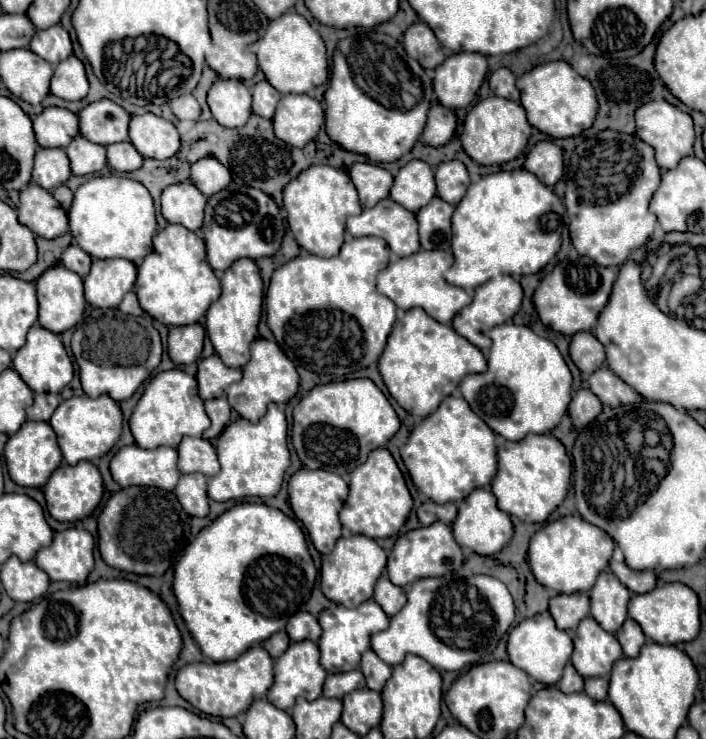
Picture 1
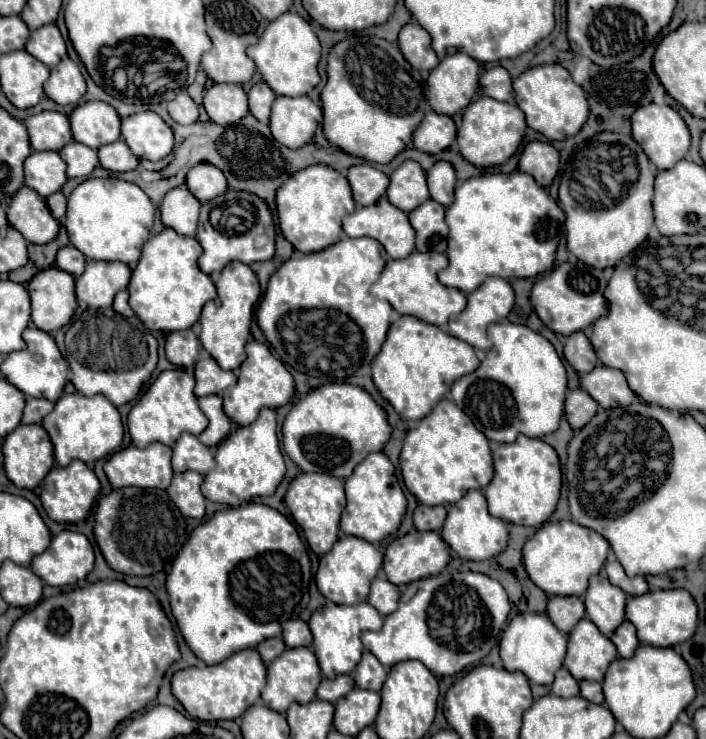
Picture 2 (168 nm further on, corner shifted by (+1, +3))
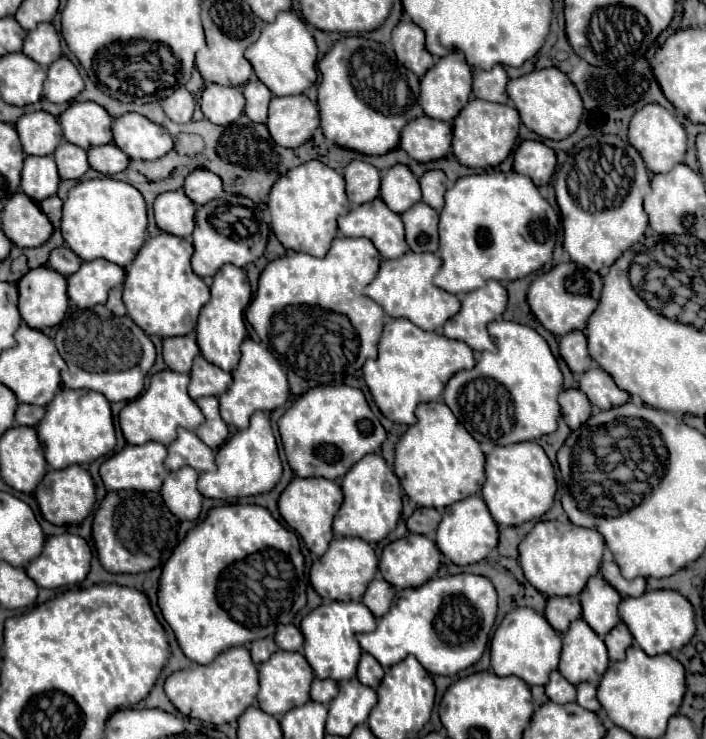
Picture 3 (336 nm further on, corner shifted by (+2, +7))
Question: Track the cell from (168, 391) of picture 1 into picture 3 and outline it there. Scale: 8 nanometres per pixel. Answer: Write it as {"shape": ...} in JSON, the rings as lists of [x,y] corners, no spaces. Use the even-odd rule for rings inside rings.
{"shape":[[[163,369],[151,375],[149,387],[135,401],[129,401],[119,415],[119,425],[127,443],[143,445],[147,441],[159,441],[163,445],[169,445],[175,441],[179,427],[195,431],[199,425],[203,425],[203,413],[199,413],[199,407],[187,395],[187,385],[189,375],[175,373],[171,369]]]}

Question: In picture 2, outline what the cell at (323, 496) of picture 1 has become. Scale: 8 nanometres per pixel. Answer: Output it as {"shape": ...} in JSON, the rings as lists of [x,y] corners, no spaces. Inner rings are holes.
{"shape":[[[300,473],[290,483],[284,503],[286,503],[288,511],[292,513],[294,521],[302,527],[310,549],[316,555],[326,555],[338,539],[338,521],[340,521],[340,513],[346,505],[342,481],[332,475],[326,475],[326,473]]]}

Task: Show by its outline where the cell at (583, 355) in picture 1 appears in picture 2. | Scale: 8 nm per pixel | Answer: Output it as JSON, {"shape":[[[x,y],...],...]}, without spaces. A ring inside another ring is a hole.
{"shape":[[[578,331],[572,333],[564,343],[564,357],[576,369],[576,373],[588,373],[598,365],[598,357],[588,341],[588,337]]]}

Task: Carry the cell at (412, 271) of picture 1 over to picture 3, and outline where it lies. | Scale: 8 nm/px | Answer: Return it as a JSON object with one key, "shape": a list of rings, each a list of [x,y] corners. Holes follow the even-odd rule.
{"shape":[[[407,251],[399,259],[383,261],[377,277],[363,289],[367,297],[377,301],[389,317],[405,317],[425,331],[439,331],[447,319],[459,313],[461,303],[453,293],[433,285],[433,277],[441,267],[441,257],[435,253]]]}

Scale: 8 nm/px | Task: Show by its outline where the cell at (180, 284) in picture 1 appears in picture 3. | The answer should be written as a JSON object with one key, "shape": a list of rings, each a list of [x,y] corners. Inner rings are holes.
{"shape":[[[159,233],[159,235],[155,235],[155,237],[149,237],[147,241],[145,241],[145,245],[143,245],[143,249],[137,253],[137,257],[135,257],[135,261],[131,261],[131,265],[129,265],[129,269],[127,269],[127,279],[125,279],[125,289],[123,289],[123,303],[125,303],[125,307],[127,307],[127,315],[147,333],[147,335],[161,335],[161,337],[173,337],[173,335],[187,335],[187,333],[191,333],[193,329],[195,329],[195,323],[197,323],[197,317],[199,317],[199,311],[201,311],[201,307],[209,301],[209,287],[205,285],[205,281],[191,269],[191,263],[189,263],[189,259],[191,259],[191,255],[193,255],[193,245],[187,241],[187,239],[183,239],[183,237],[177,237],[177,235],[171,235],[171,233]]]}

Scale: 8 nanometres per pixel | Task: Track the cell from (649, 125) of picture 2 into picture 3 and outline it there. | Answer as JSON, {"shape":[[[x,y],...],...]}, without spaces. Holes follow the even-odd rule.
{"shape":[[[651,103],[633,115],[629,123],[629,143],[641,153],[651,173],[667,173],[677,163],[683,163],[685,149],[687,149],[687,135],[685,135],[683,125],[675,119],[671,111],[667,111],[665,107],[657,103]]]}

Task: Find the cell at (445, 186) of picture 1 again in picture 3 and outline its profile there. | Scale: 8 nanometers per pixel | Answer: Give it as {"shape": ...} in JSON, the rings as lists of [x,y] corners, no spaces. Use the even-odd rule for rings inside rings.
{"shape":[[[431,169],[427,171],[421,179],[421,191],[423,191],[423,201],[431,205],[433,209],[441,211],[445,205],[445,191],[447,191],[447,175],[441,169]]]}

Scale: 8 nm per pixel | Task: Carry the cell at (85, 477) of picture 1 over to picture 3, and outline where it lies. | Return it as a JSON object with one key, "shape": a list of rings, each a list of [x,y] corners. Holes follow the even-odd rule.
{"shape":[[[69,465],[67,469],[49,469],[45,473],[45,477],[41,479],[37,491],[35,491],[35,499],[39,503],[43,517],[49,523],[53,523],[53,525],[73,525],[73,523],[81,523],[89,515],[89,511],[93,509],[93,505],[95,505],[95,485],[93,485],[89,471],[83,469],[81,465]]]}

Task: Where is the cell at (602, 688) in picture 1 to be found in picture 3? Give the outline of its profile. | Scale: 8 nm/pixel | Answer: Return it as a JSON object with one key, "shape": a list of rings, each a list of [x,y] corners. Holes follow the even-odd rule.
{"shape":[[[579,683],[577,685],[577,703],[589,711],[599,711],[599,699],[597,699],[597,689],[591,683]]]}

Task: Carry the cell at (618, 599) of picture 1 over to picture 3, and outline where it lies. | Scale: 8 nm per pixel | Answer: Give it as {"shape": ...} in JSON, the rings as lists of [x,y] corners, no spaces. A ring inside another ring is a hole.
{"shape":[[[593,575],[587,581],[579,599],[583,607],[583,619],[599,637],[605,637],[621,621],[617,613],[621,595],[615,587],[607,585],[607,581],[603,581],[601,575]]]}

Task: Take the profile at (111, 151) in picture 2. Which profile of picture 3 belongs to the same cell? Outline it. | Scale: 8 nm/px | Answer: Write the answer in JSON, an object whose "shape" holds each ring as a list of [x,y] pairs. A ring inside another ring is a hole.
{"shape":[[[115,143],[91,147],[87,155],[89,155],[89,165],[105,175],[115,175],[129,165],[129,157]]]}

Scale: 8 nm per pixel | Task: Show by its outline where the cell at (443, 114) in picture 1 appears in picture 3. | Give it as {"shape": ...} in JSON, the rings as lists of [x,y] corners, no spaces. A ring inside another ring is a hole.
{"shape":[[[423,115],[405,125],[399,147],[405,149],[411,159],[427,163],[451,153],[451,137],[453,131],[449,123]]]}

